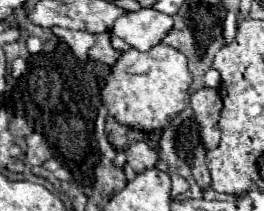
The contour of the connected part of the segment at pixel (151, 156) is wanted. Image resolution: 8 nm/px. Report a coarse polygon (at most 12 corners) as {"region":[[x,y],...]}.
{"region":[[145,141],[130,144],[124,152],[136,174],[154,168],[158,152]]}

